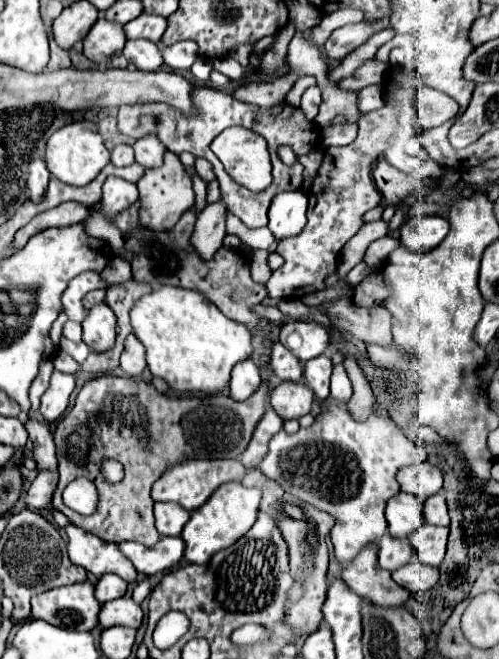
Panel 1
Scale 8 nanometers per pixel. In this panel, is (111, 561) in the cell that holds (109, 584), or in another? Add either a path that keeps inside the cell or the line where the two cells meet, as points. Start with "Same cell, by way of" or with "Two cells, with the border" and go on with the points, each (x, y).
Two cells, with the border (99, 578), (106, 574), (115, 574), (119, 575), (121, 579), (124, 579), (128, 583)

